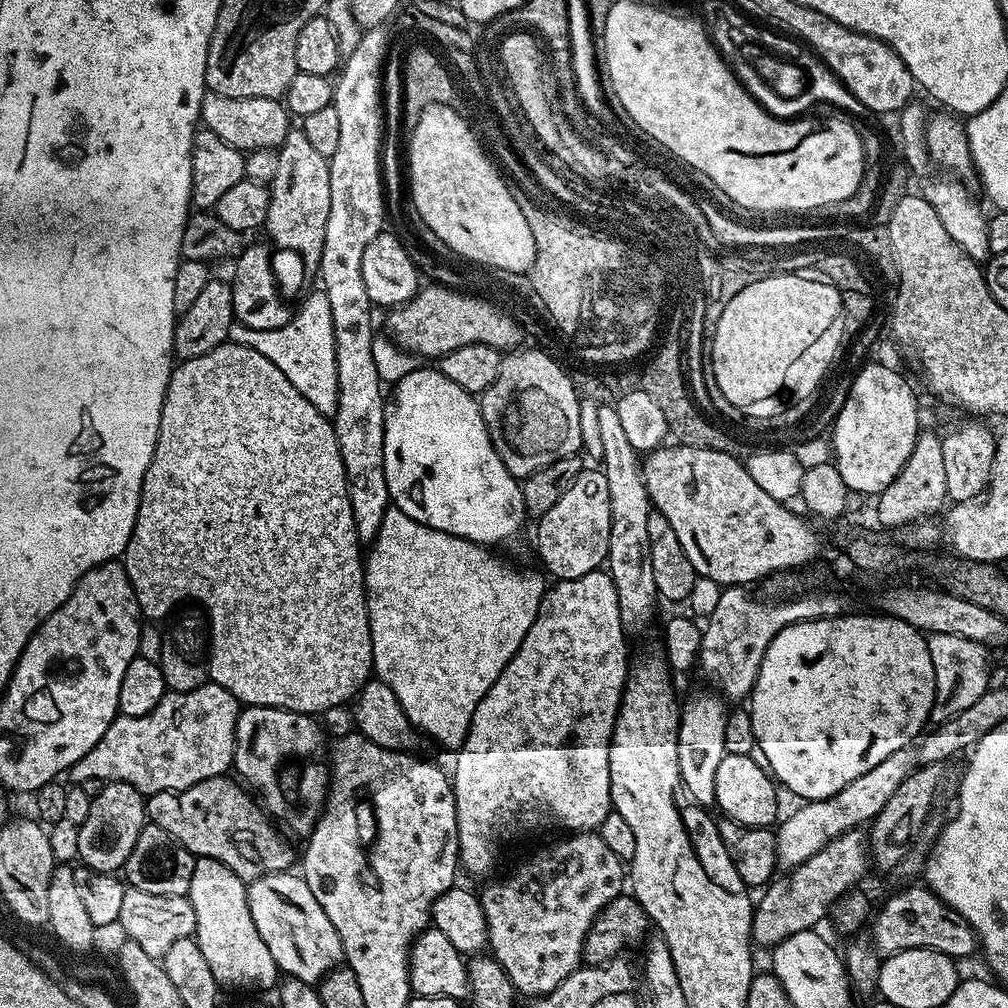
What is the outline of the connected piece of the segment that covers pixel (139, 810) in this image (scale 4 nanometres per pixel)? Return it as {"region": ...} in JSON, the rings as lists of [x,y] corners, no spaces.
{"region":[[[108,786],[99,793],[90,822],[82,830],[79,863],[83,871],[119,877],[127,869],[130,854],[138,846],[146,827],[146,804],[134,790],[126,786]]]}

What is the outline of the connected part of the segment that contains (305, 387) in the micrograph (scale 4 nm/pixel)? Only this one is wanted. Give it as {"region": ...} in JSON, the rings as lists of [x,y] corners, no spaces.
{"region":[[[312,290],[308,301],[300,309],[291,313],[286,326],[278,330],[262,330],[255,332],[241,327],[238,332],[239,343],[254,346],[254,350],[262,350],[266,358],[278,362],[282,370],[322,410],[327,416],[335,417],[338,410],[338,342],[334,330],[334,314],[330,314],[330,298],[322,290]]]}

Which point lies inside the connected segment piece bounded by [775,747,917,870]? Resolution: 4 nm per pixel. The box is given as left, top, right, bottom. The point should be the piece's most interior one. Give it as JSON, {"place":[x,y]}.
{"place":[816,824]}

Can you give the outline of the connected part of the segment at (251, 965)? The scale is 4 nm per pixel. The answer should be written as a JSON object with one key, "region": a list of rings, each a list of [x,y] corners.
{"region":[[[198,856],[192,862],[186,895],[192,915],[191,935],[195,936],[198,946],[202,946],[206,962],[214,966],[214,974],[225,985],[245,984],[248,988],[275,985],[276,973],[282,965],[274,950],[270,950],[266,934],[262,934],[254,892],[244,879],[230,870],[226,862],[218,862],[218,858]]]}

